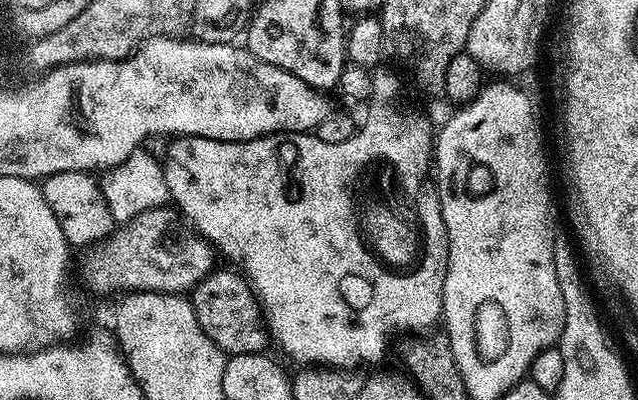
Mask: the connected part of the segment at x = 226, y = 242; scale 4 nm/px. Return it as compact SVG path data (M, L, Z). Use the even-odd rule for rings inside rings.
M377 66L372 71L374 89L372 97L367 104L368 116L362 119L356 131L346 137L346 141L338 141L338 145L330 145L322 141L314 133L303 131L282 131L278 135L260 135L257 139L251 139L245 143L227 143L226 141L214 141L206 137L194 137L193 135L181 135L173 138L167 144L167 158L163 160L164 176L171 202L175 210L194 228L201 239L205 239L217 252L220 251L229 259L231 266L247 280L253 295L258 304L259 314L262 322L270 336L273 344L277 343L290 358L296 363L321 363L324 369L360 369L363 363L376 363L388 351L388 338L396 335L399 331L424 331L427 327L439 324L444 310L444 282L446 281L446 269L448 268L448 234L446 233L446 221L442 221L442 205L440 195L436 191L436 185L430 172L434 167L434 123L424 115L411 115L408 111L399 111L396 108L396 94L400 91L400 83L387 71L386 68ZM283 147L293 147L296 150L296 164L292 167L292 175L296 178L296 195L288 192L288 187L284 184L284 167L280 164L280 150ZM375 159L381 159L394 172L397 184L408 189L408 195L416 199L417 221L421 223L422 229L428 238L428 263L424 263L420 275L410 277L394 277L384 275L380 267L376 267L377 262L372 263L364 251L360 251L360 243L356 243L356 231L354 230L354 220L352 219L352 207L348 207L348 183L363 172L371 168Z

